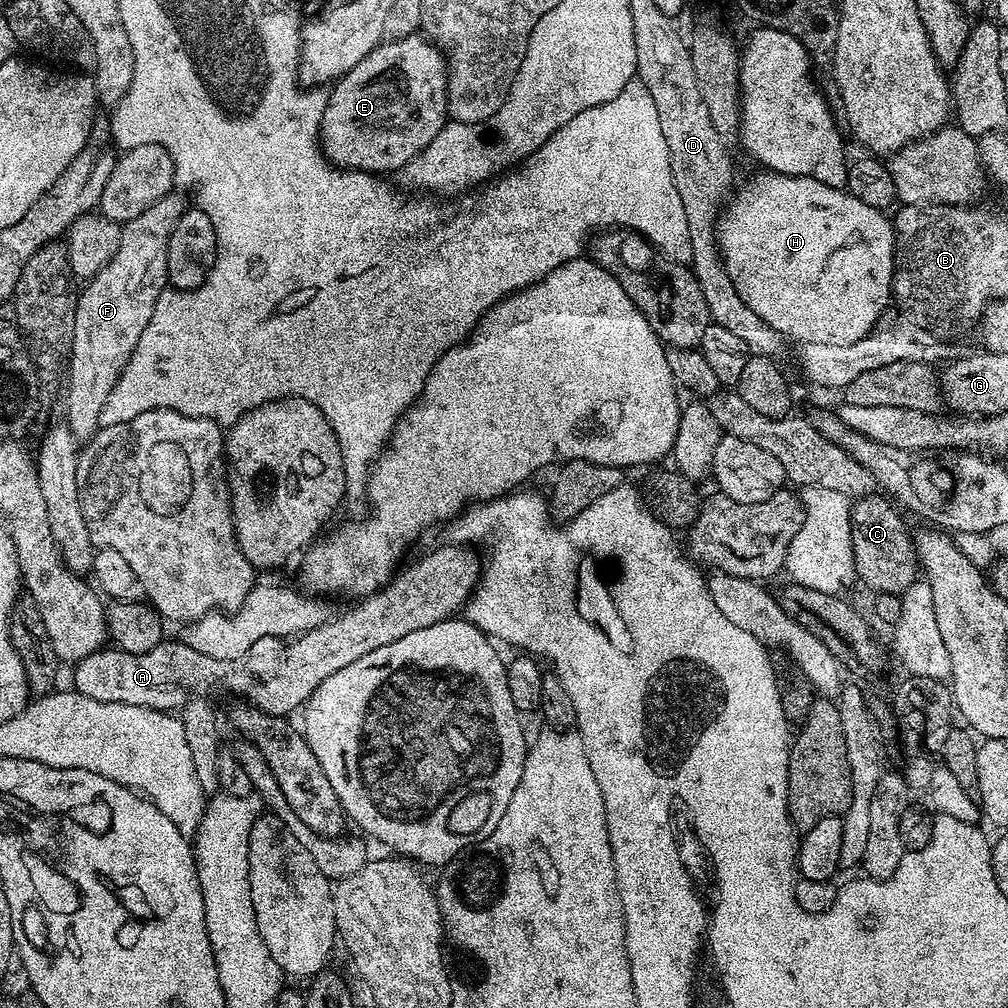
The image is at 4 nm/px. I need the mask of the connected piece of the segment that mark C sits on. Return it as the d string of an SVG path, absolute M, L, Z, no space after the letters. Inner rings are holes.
M876 495L859 497L852 506L852 557L856 580L864 583L872 594L899 596L918 578L916 541L900 517L901 509L887 495Z

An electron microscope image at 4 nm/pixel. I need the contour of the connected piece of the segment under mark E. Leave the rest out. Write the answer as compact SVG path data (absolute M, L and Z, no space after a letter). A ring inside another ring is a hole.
M413 34L397 40L388 40L381 42L374 50L370 50L370 54L366 58L362 58L362 62L358 62L358 66L354 66L354 70L350 70L331 85L328 92L328 105L320 119L320 151L333 166L338 168L351 168L353 172L371 172L373 174L399 173L434 140L438 130L442 130L442 126L448 119L448 78L443 52L423 34Z

